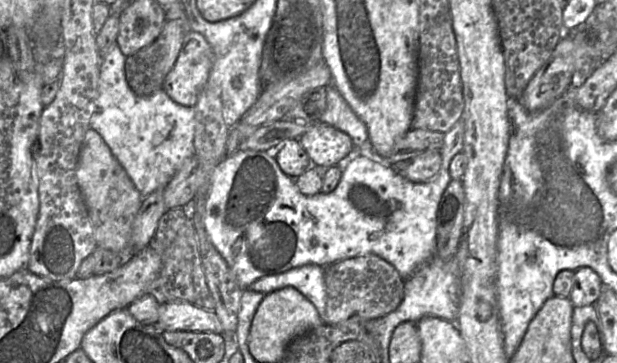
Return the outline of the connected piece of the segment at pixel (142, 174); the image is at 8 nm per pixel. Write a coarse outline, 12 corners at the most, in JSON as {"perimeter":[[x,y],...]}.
{"perimeter":[[116,43],[90,129],[138,191],[193,156],[195,107],[136,95]]}

